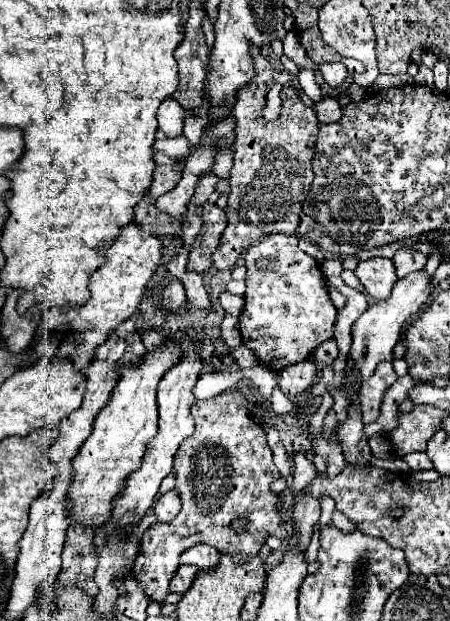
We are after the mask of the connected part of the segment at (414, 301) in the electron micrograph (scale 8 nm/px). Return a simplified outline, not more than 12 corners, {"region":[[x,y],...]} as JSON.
{"region":[[423,270],[353,324],[341,392],[393,358],[403,324],[429,300]]}

